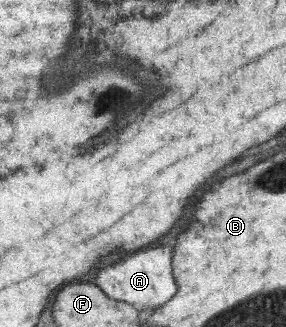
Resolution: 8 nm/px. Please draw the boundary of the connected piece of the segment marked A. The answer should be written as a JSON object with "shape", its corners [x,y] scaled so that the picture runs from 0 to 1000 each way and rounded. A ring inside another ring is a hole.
{"shape":[[[556,749],[528,761],[500,758],[465,774],[437,774],[423,783],[392,783],[374,795],[374,810],[339,829],[329,865],[353,878],[357,890],[385,914],[465,930],[521,951],[535,939],[563,939],[622,902],[626,869],[605,829],[612,755]]]}

